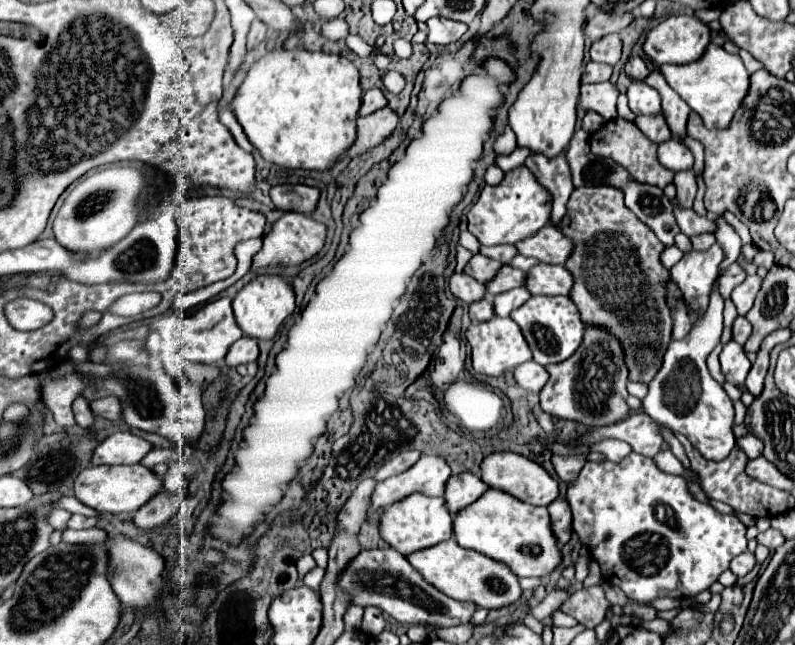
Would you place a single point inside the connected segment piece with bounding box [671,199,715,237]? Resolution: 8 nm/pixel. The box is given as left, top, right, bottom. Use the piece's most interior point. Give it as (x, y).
(690, 223)

